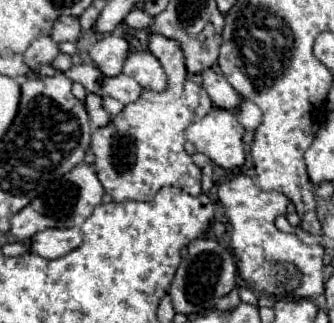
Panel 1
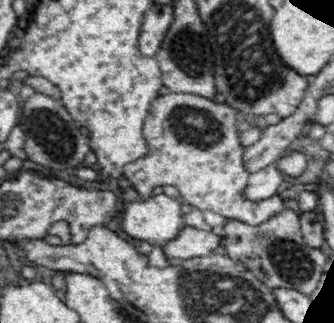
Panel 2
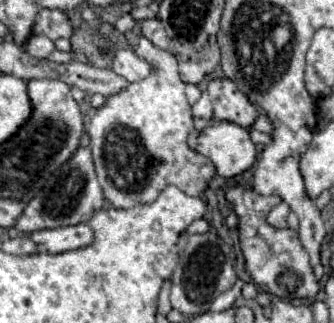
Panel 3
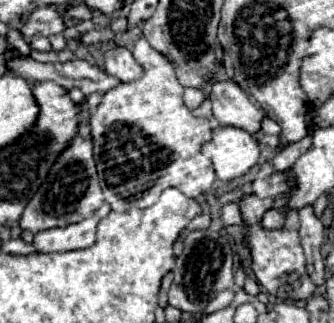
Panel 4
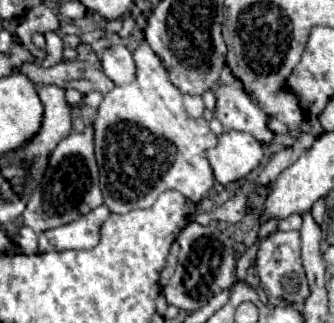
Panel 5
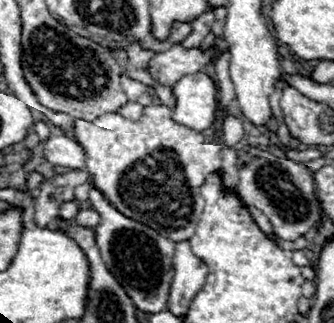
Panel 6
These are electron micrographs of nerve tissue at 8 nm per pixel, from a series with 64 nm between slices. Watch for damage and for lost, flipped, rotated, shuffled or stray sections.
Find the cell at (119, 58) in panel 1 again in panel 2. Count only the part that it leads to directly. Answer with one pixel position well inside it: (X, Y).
(294, 164)

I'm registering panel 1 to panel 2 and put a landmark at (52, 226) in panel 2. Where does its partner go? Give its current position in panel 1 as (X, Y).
(281, 228)

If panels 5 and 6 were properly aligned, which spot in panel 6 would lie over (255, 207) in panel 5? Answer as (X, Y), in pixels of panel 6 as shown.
(244, 111)

